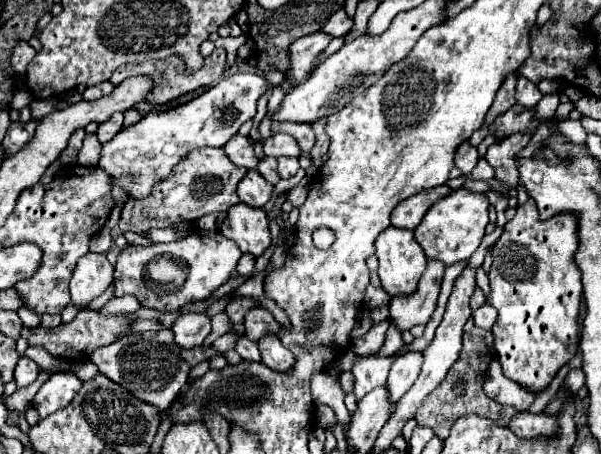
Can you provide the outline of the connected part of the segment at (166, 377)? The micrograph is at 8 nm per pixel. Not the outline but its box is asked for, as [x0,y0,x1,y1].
[91,330,191,412]

